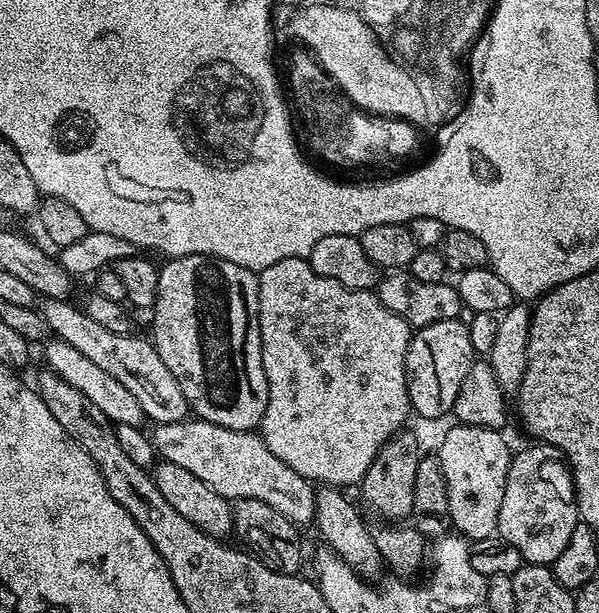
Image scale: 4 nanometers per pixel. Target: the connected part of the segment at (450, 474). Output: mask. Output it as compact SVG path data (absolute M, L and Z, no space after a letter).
M454 425L442 439L438 463L442 466L442 476L446 478L446 496L450 510L448 519L453 530L470 541L485 541L498 530L500 501L504 501L504 485L508 481L508 469L512 458L512 450L510 451L502 434L501 430L493 431L487 427Z

